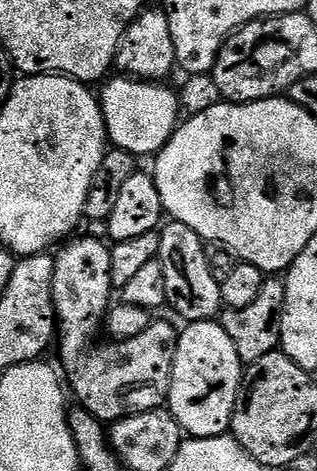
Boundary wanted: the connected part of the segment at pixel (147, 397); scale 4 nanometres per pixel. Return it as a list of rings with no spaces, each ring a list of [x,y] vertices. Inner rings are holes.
[[[96,236],[76,239],[69,239],[54,256],[58,348],[60,344],[60,360],[68,371],[67,383],[71,395],[73,392],[80,399],[77,400],[79,407],[86,409],[101,422],[115,422],[127,416],[165,407],[178,346],[178,328],[157,319],[134,338],[96,344],[96,324],[105,323],[106,309],[114,295],[110,278],[112,249]]]

